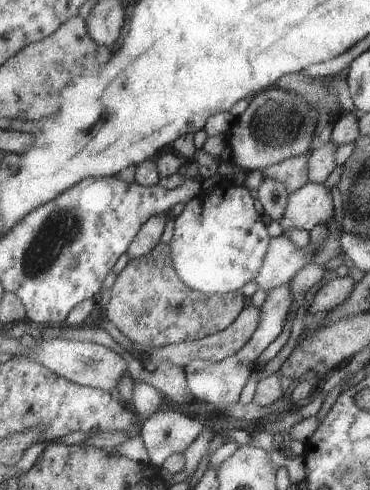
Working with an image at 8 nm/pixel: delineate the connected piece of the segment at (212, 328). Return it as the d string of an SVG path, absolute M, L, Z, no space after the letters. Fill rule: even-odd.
M159 242L146 255L129 259L118 273L104 317L132 344L154 349L222 332L245 307L244 297L240 290L206 295L187 288L172 267L168 245Z

